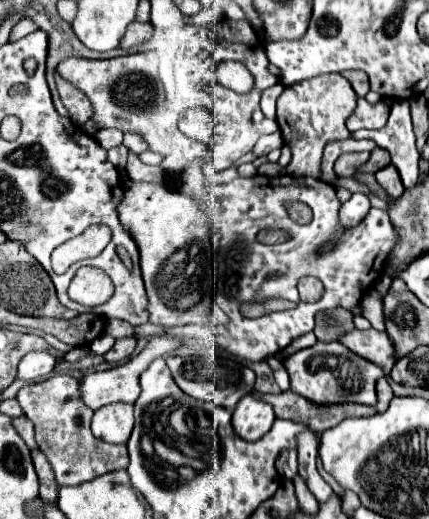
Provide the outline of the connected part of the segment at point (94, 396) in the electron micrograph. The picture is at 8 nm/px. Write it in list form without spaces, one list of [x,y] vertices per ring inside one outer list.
[[[154,336],[148,340],[146,348],[134,356],[132,360],[128,360],[126,364],[122,366],[116,366],[112,370],[106,370],[106,372],[94,372],[94,374],[88,374],[86,378],[82,378],[80,382],[80,390],[82,390],[82,400],[92,408],[92,410],[98,410],[100,406],[104,404],[112,404],[112,402],[130,402],[134,404],[138,394],[140,394],[140,384],[138,384],[138,378],[142,374],[142,370],[146,370],[146,366],[154,360],[154,358],[160,358],[160,356],[166,356],[170,350],[178,348],[180,346],[180,340],[176,338],[166,338],[166,336]]]

